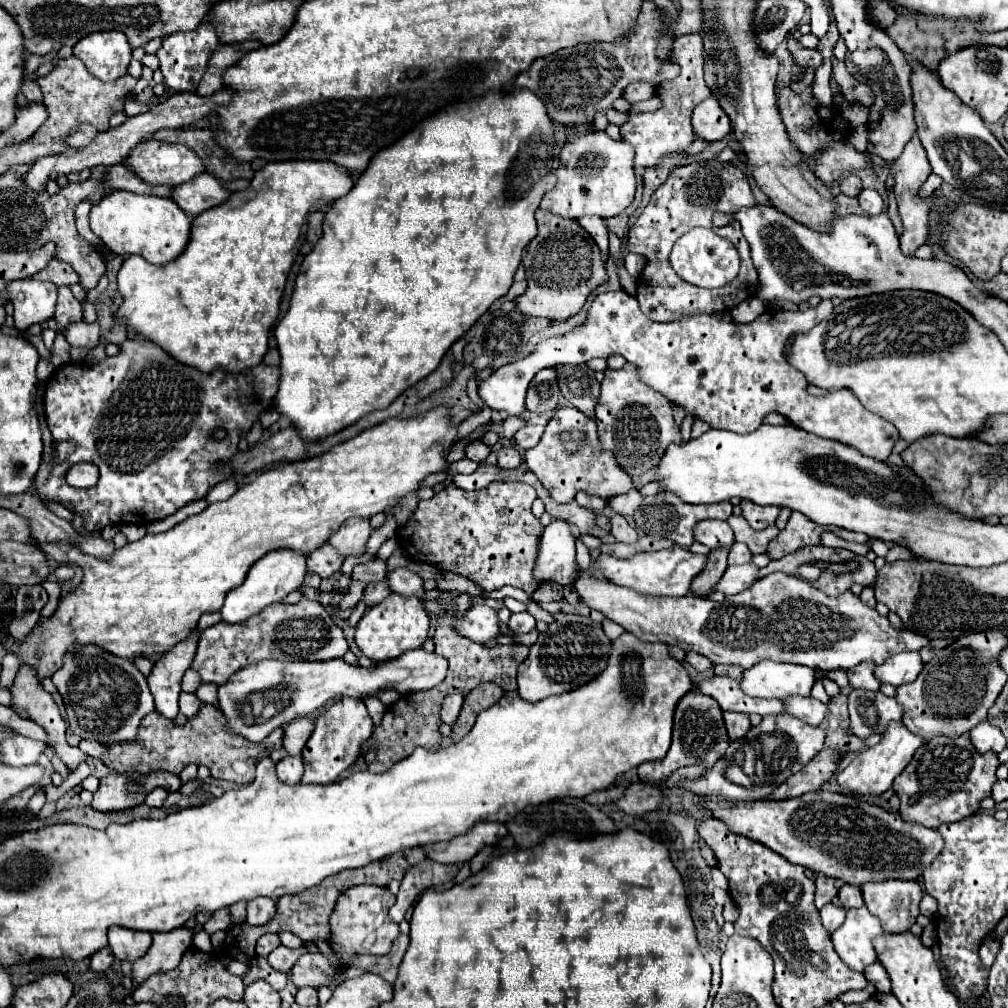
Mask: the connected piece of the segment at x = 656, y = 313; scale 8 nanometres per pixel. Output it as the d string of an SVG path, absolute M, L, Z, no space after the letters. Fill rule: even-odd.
M709 160L705 164L697 162L697 164L675 168L669 174L669 178L665 180L665 184L661 184L655 190L651 202L645 206L645 210L641 212L641 216L635 220L635 224L629 228L629 234L627 234L627 250L637 252L647 258L647 266L641 272L641 280L637 284L635 296L641 304L641 310L651 320L669 322L669 320L677 320L679 316L685 316L685 314L731 312L739 302L743 302L745 298L755 294L757 270L751 262L751 250L749 250L747 240L741 234L739 222L733 220L725 228L713 228L713 224L711 224L715 210L739 212L741 206L751 206L751 204L757 204L757 202L753 198L749 180L747 180L745 172L739 170L731 162L723 164L717 160ZM697 226L713 228L717 232L717 236L731 240L731 244L735 244L737 252L741 254L741 268L739 268L739 274L735 276L735 280L731 280L731 284L725 284L715 290L705 290L705 288L683 282L673 272L673 268L669 264L669 254L671 254L675 240Z

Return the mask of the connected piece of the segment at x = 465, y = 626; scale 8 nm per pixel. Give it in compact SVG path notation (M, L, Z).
M475 604L471 610L465 612L463 618L453 622L453 628L473 642L487 642L499 636L499 618L493 608Z

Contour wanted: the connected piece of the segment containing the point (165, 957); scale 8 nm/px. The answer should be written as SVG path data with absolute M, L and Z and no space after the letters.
M187 926L175 928L171 932L159 932L159 934L155 932L153 944L147 950L147 954L137 962L133 962L135 984L147 980L151 974L173 970L179 964L185 950L191 948L193 944L191 940L193 940L193 930Z

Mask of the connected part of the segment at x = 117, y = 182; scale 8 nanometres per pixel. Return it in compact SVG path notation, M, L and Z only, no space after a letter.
M123 164L111 166L107 170L107 184L111 184L111 188L119 188L119 190L131 190L131 192L155 192L159 196L169 196L169 188L167 186L149 186L143 180L139 180L133 172Z

